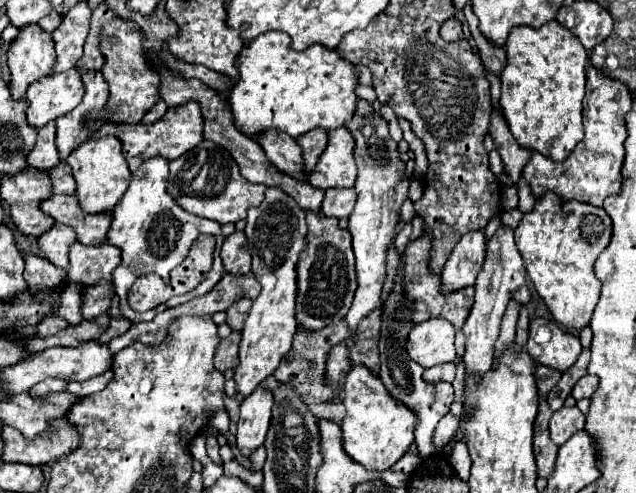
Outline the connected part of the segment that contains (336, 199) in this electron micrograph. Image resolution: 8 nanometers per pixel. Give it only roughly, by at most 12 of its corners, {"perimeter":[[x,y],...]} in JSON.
{"perimeter":[[352,188],[326,190],[322,212],[350,216],[356,202]]}

